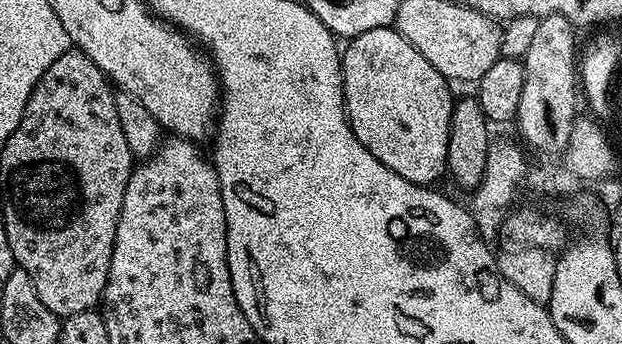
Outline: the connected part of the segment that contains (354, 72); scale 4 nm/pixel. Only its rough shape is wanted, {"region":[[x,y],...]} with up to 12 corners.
{"region":[[396,28],[341,53],[359,143],[426,187],[455,100]]}

